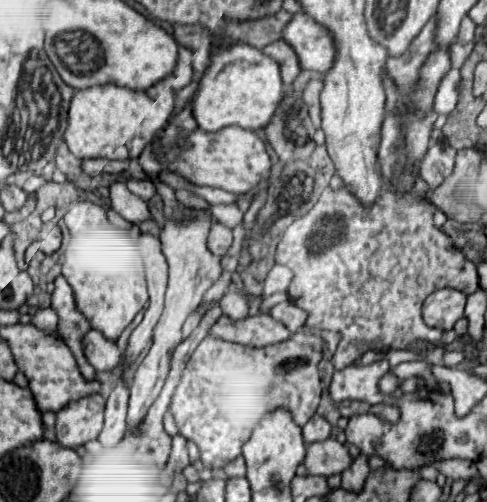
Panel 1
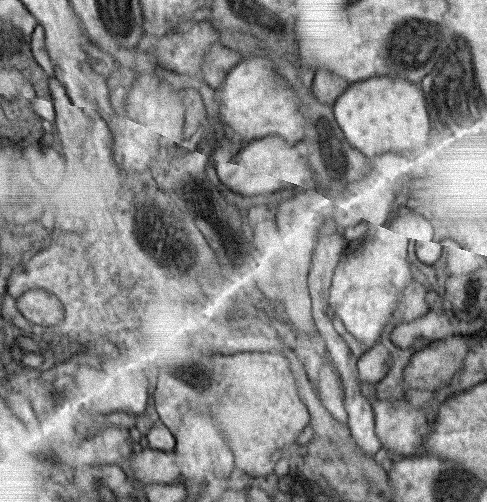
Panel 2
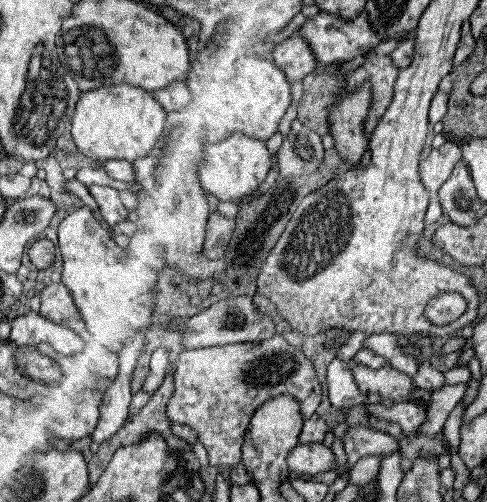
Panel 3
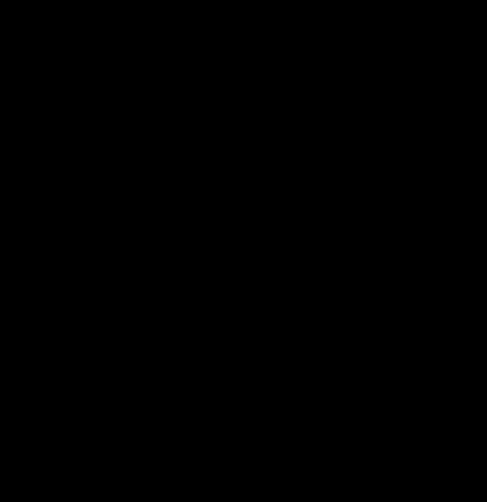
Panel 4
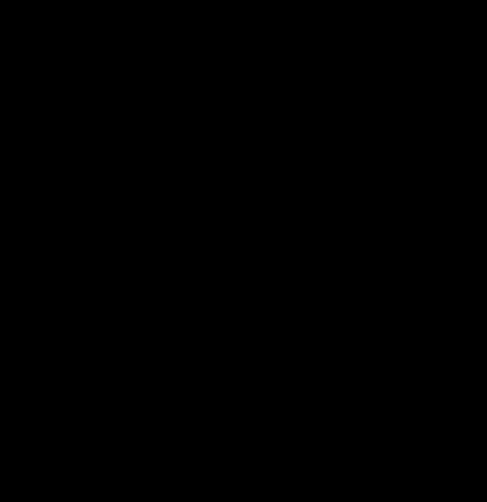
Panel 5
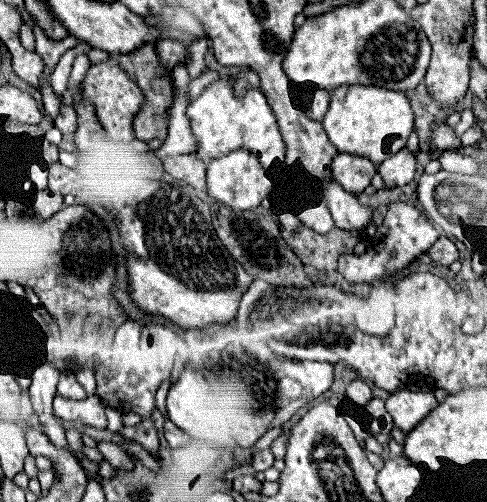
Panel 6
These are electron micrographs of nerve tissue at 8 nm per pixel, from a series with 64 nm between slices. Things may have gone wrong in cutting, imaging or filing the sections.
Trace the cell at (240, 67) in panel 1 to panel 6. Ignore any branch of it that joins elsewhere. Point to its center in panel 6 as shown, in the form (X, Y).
(221, 122)

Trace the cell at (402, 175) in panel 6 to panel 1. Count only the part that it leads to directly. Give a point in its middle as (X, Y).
(136, 211)

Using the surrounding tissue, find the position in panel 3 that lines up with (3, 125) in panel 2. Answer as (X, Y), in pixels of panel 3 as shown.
(480, 126)

